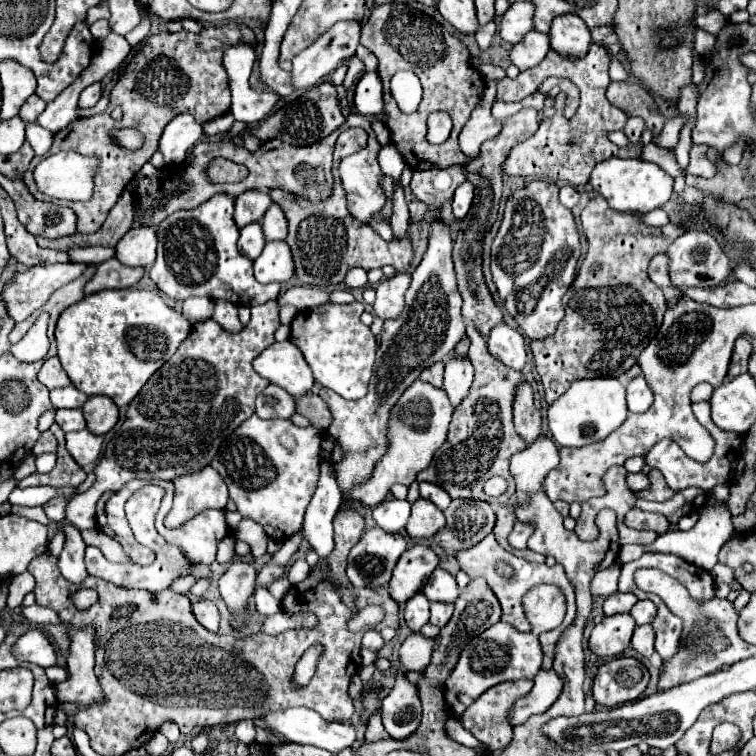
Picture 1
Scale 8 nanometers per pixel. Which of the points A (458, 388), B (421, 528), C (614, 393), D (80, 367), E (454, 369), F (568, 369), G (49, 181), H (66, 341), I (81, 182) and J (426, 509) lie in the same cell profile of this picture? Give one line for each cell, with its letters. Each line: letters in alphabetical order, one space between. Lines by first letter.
A E
B J
C
D H
F
G I

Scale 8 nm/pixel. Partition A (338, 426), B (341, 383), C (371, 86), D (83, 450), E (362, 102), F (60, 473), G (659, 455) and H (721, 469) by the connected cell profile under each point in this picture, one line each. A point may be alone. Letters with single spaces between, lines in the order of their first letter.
A
B
C E
D
F
G H

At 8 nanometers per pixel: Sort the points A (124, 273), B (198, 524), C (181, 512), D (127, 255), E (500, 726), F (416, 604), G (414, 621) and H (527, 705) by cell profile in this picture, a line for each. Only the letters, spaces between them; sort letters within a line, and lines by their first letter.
A
B
C
D
E
F G
H

